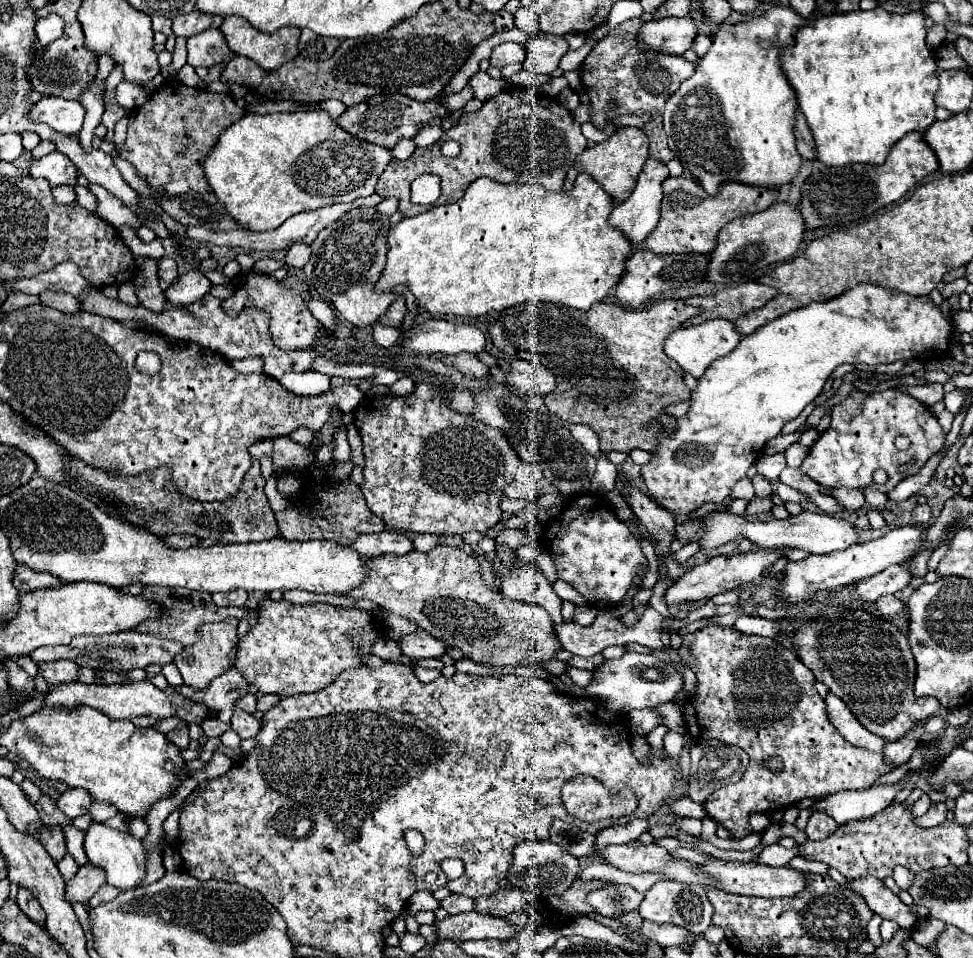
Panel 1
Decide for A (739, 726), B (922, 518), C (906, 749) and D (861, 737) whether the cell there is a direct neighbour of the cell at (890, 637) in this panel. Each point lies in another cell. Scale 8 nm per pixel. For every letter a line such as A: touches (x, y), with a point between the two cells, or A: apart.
A: touches (805, 665)
B: apart
C: touches (899, 738)
D: touches (856, 717)

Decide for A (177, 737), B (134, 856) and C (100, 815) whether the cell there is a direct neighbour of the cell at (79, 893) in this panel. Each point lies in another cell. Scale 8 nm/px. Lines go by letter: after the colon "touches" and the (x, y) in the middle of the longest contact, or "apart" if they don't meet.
A: apart
B: touches (99, 868)
C: apart

